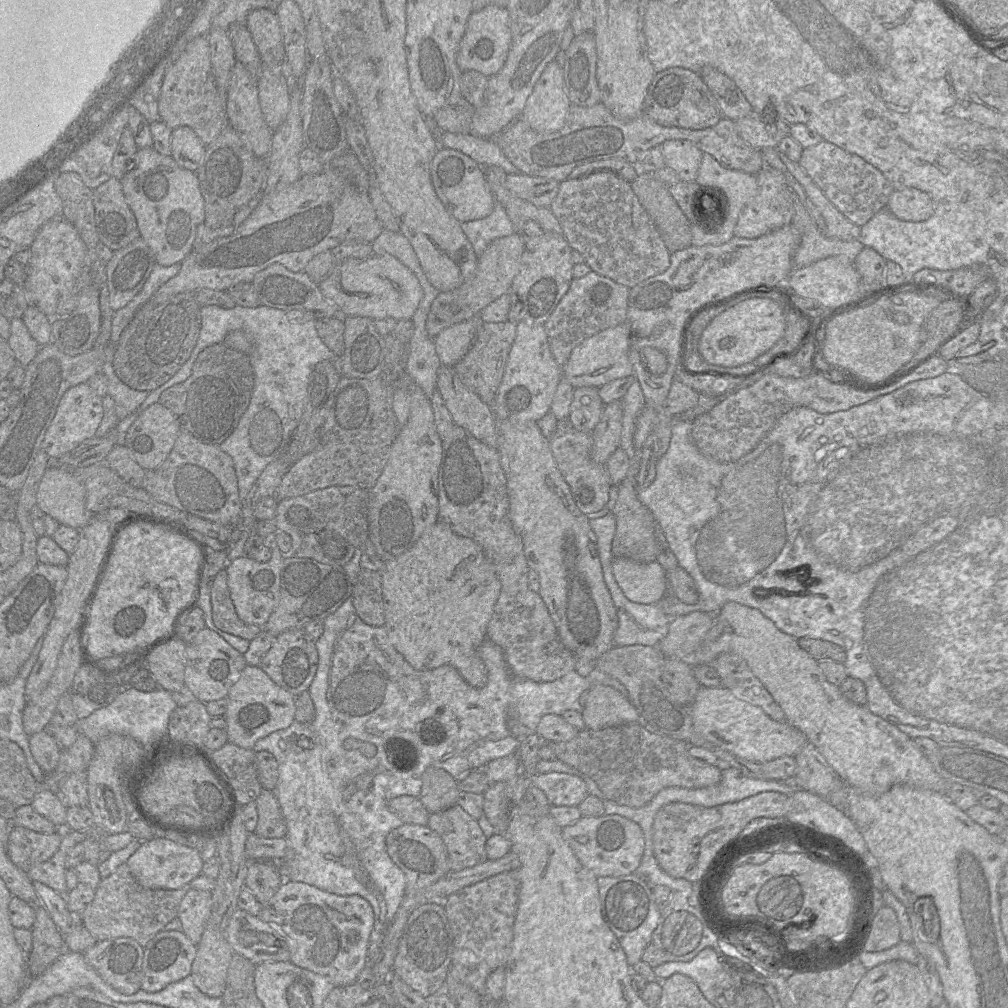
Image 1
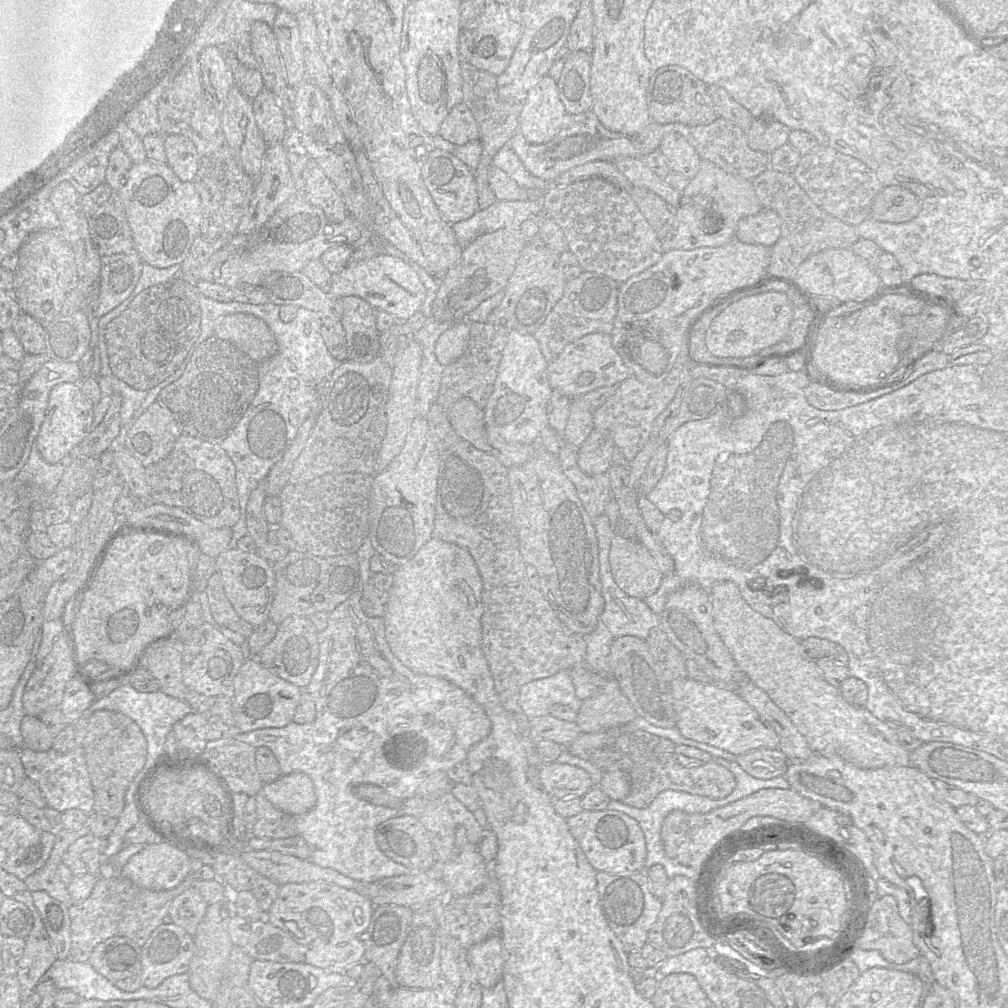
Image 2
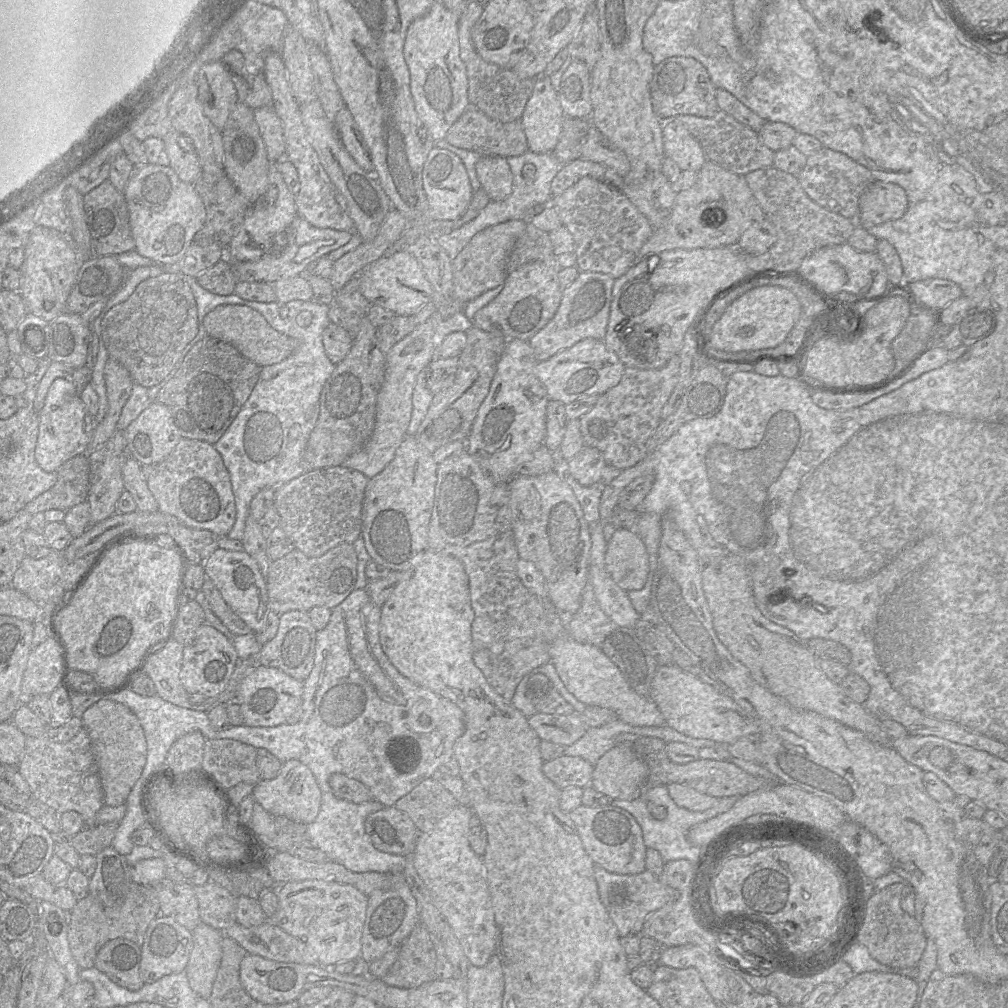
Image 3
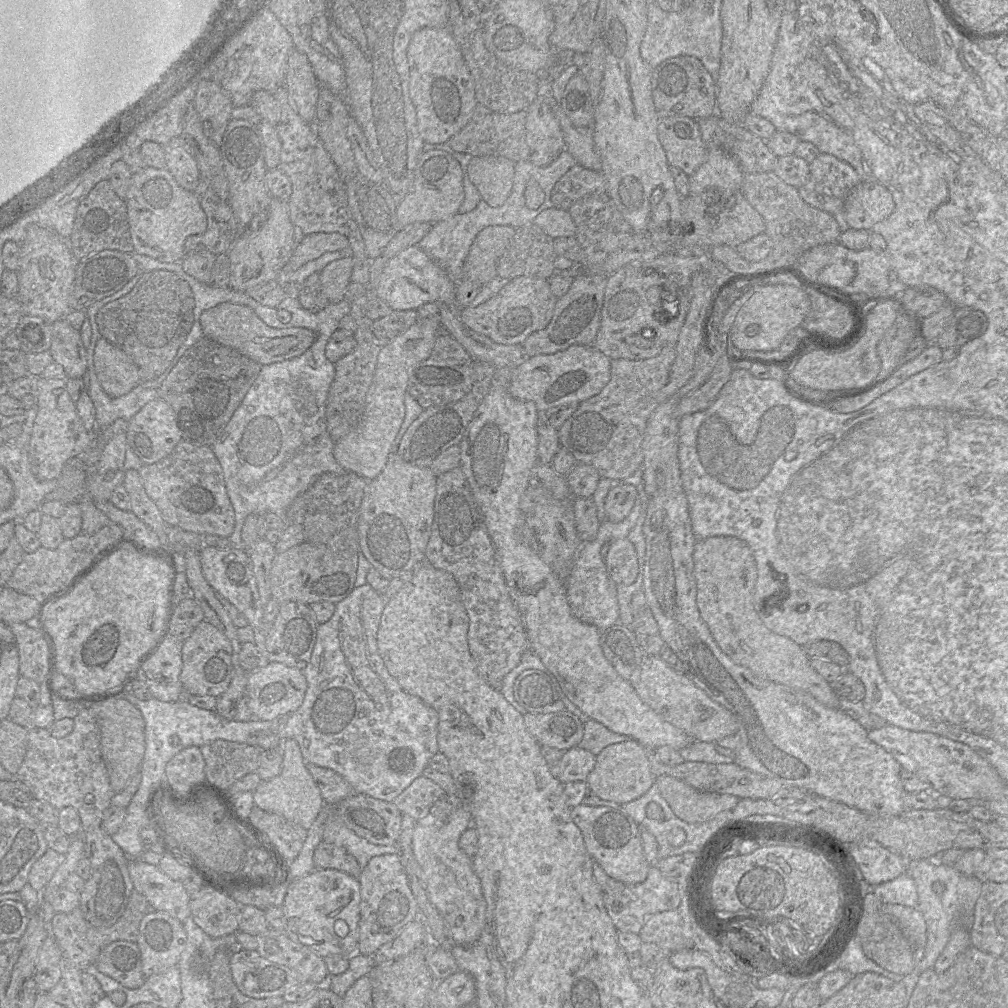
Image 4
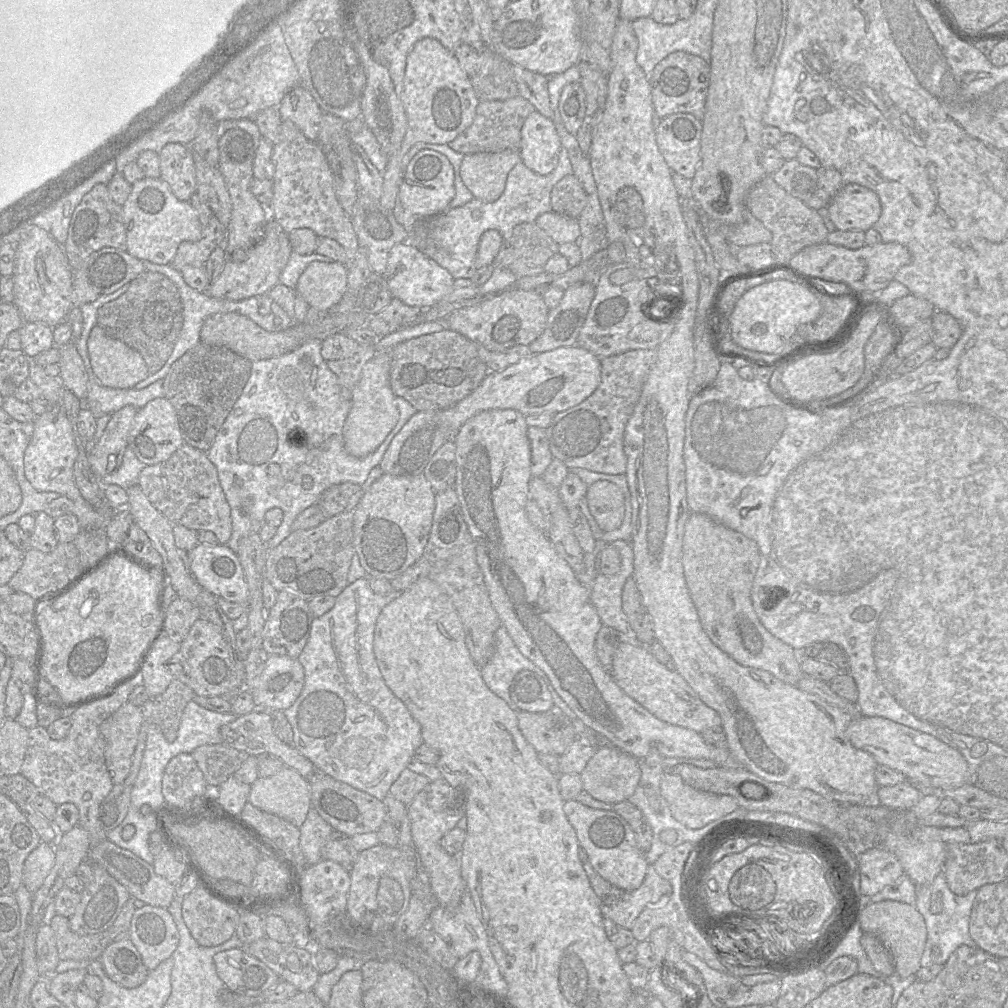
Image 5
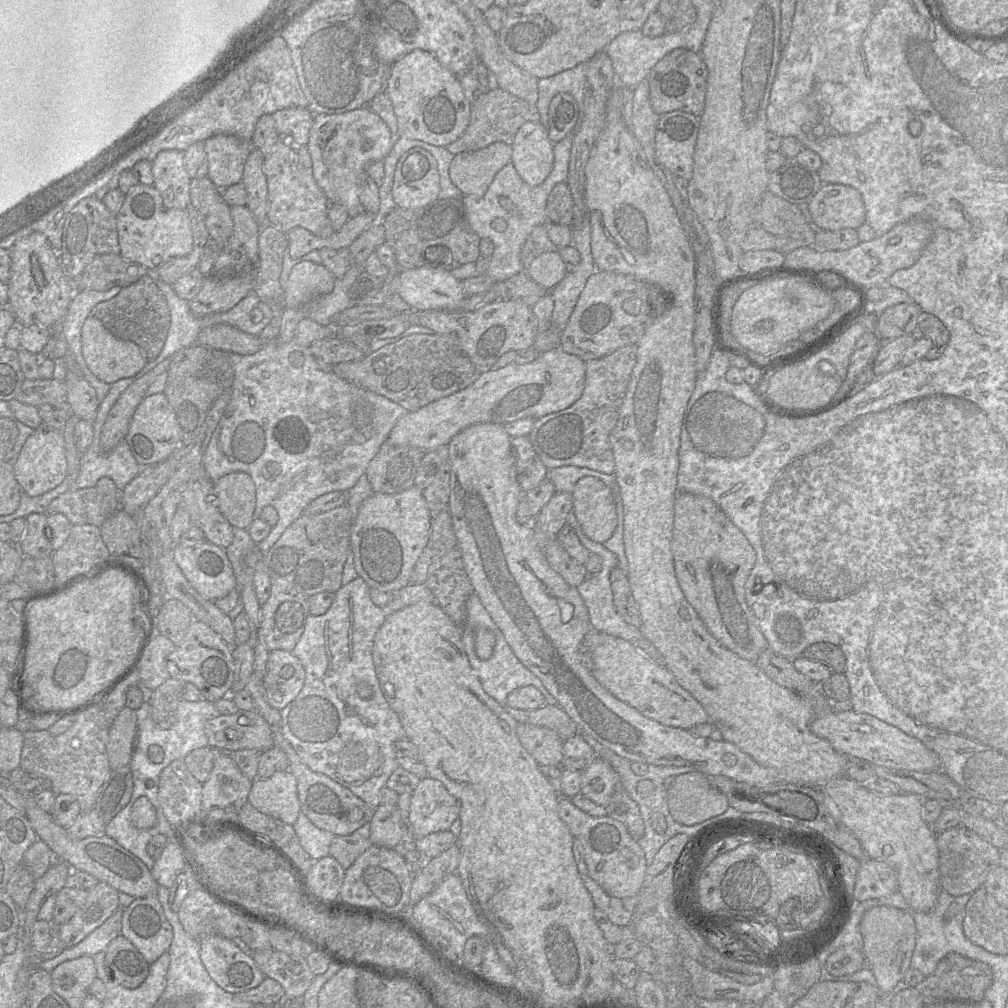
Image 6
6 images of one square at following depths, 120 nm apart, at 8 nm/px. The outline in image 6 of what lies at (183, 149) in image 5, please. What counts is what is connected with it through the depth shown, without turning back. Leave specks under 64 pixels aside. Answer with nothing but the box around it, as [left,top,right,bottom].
[152,150,192,209]

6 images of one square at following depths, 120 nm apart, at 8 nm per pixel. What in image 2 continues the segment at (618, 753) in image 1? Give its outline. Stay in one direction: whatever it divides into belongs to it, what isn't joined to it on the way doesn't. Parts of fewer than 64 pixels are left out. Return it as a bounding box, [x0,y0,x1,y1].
[564,725,736,808]

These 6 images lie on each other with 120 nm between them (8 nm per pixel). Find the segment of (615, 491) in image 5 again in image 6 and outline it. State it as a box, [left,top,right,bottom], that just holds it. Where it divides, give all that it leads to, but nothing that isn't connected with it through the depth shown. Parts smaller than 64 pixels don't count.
[572,476,617,544]

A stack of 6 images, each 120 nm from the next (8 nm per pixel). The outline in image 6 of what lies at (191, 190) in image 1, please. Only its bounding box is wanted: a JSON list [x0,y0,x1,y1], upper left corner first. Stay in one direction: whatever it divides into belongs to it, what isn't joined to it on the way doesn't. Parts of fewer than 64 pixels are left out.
[117,183,193,272]

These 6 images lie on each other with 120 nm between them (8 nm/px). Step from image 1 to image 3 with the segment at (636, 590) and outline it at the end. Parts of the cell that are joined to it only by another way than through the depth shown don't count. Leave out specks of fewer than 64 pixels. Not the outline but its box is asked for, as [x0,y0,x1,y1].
[605,528,649,592]

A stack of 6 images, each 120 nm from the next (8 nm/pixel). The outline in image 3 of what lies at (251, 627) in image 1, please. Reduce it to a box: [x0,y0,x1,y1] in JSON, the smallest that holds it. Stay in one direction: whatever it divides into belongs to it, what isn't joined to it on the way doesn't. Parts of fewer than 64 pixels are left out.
[201,578,252,635]

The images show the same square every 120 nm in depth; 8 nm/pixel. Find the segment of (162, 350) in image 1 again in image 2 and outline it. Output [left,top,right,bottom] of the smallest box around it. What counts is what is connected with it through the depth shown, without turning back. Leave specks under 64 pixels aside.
[106,276,202,390]

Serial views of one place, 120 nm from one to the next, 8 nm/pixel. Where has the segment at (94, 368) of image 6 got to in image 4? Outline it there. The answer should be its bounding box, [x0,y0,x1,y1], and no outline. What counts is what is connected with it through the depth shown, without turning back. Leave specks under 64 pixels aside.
[94,337,142,397]

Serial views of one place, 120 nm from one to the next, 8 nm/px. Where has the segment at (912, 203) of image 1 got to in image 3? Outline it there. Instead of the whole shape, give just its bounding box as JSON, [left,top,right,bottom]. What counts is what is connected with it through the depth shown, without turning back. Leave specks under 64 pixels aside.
[858,181,908,225]

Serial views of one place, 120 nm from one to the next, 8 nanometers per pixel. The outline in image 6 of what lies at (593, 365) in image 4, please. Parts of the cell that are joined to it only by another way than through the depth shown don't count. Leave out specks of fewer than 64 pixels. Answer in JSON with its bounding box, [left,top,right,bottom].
[386,348,585,452]

